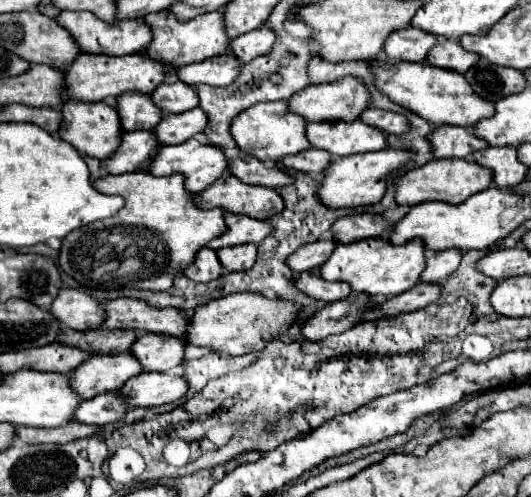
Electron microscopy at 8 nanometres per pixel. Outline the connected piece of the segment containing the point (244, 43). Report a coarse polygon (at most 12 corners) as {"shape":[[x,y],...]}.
{"shape":[[260,26],[230,40],[228,52],[242,64],[266,54],[276,42]]}

